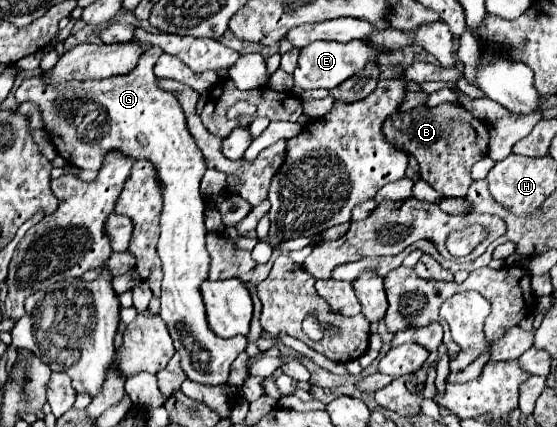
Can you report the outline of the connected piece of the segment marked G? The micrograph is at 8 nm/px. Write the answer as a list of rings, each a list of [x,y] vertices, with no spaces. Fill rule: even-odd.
[[[150,47],[146,53],[140,55],[140,61],[132,73],[126,75],[116,75],[108,79],[86,79],[86,81],[66,81],[60,85],[44,85],[40,77],[30,77],[26,79],[18,89],[16,89],[16,103],[36,103],[42,113],[42,125],[46,135],[50,137],[52,145],[56,151],[74,167],[80,169],[90,169],[98,171],[102,165],[102,157],[110,149],[118,149],[130,157],[136,159],[150,159],[156,169],[158,169],[158,179],[164,189],[164,209],[162,209],[162,235],[158,241],[158,255],[162,259],[162,269],[164,269],[164,279],[162,279],[162,293],[160,293],[160,317],[168,325],[168,331],[174,339],[176,351],[182,355],[182,369],[184,373],[200,383],[208,385],[222,385],[228,381],[228,371],[230,363],[246,349],[246,337],[232,337],[232,339],[222,339],[216,337],[210,329],[206,319],[206,311],[200,293],[200,281],[204,277],[208,279],[208,267],[210,267],[210,255],[204,247],[206,243],[206,227],[204,227],[204,199],[200,193],[200,179],[206,171],[204,155],[200,153],[196,141],[192,141],[192,133],[188,133],[186,117],[184,111],[178,103],[178,99],[172,93],[162,91],[156,85],[154,77],[154,63],[160,57],[162,49],[160,47]],[[80,101],[84,103],[86,111],[80,111]],[[146,137],[146,145],[140,141]]]

